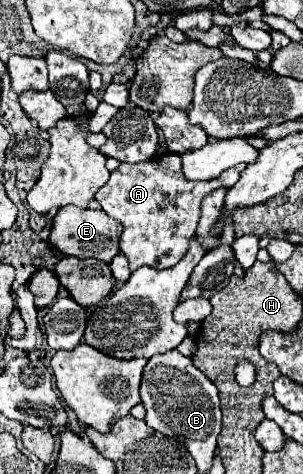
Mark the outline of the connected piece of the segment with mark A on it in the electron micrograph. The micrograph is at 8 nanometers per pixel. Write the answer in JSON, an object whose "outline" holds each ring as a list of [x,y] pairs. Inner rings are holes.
{"outline":[[[164,153],[138,165],[122,163],[110,173],[108,183],[96,191],[94,199],[100,203],[102,211],[122,223],[124,231],[120,235],[120,251],[130,259],[132,271],[142,265],[170,269],[186,255],[188,241],[196,235],[202,199],[218,187],[230,189],[244,167],[246,165],[230,167],[210,181],[190,181],[182,175],[180,155]]]}

